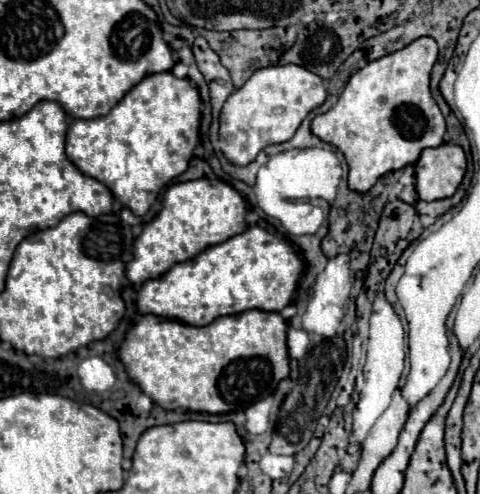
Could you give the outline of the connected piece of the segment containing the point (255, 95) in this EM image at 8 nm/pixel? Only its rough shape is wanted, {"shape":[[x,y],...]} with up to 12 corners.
{"shape":[[261,68],[227,98],[219,146],[249,164],[323,102],[317,74]]}

